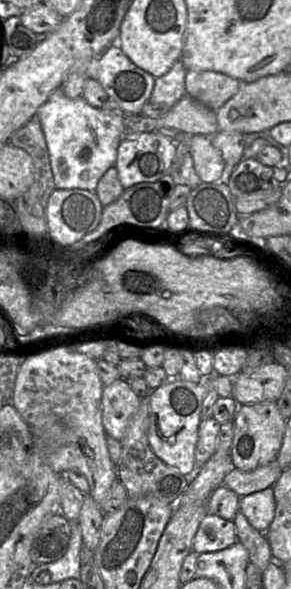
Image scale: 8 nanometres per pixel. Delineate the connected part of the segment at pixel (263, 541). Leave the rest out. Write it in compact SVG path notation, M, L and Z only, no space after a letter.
M239 510L233 520L236 527L237 540L247 549L252 561L261 572L274 560L272 550L264 533L250 525L247 518Z

